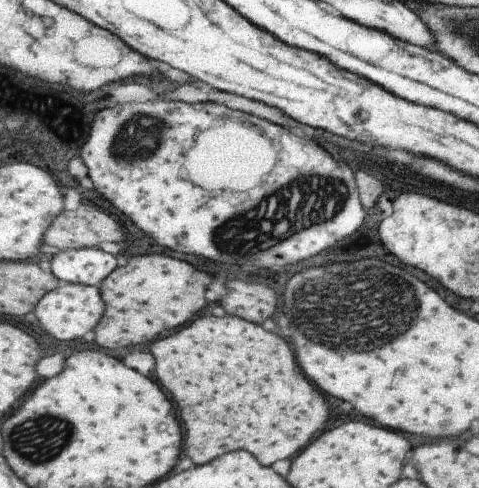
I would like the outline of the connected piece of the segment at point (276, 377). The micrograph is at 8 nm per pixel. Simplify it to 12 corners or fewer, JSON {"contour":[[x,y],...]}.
{"contour":[[203,316],[151,346],[195,464],[293,458],[327,408],[285,338]]}

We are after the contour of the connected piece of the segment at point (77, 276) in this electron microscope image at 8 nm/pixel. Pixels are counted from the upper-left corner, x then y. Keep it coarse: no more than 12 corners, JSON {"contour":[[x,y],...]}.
{"contour":[[99,247],[60,250],[52,273],[61,282],[98,285],[117,270]]}

